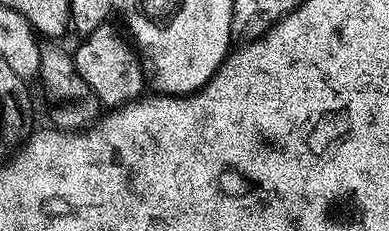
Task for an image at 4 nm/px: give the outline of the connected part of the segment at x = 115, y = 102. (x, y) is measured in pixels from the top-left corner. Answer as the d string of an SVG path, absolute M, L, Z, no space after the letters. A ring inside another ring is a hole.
M111 22L103 23L89 35L83 36L84 44L74 51L80 76L92 86L101 104L108 109L141 98L146 87L144 69L135 46L123 34L120 36L112 26Z

